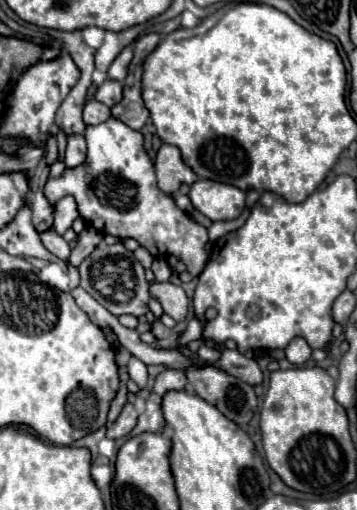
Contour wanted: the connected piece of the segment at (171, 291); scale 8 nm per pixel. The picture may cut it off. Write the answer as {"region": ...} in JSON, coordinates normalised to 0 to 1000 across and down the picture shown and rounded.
{"region":[[[431,551],[420,559],[420,582],[437,586],[459,614],[476,618],[487,629],[510,629],[521,622],[521,610],[527,610],[527,582],[515,575],[515,567],[493,555],[448,555],[448,551]]]}

